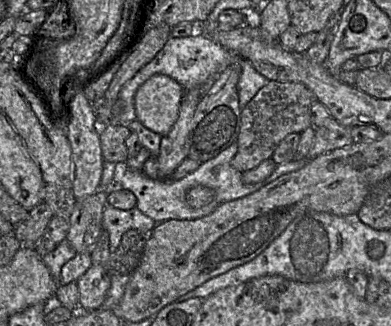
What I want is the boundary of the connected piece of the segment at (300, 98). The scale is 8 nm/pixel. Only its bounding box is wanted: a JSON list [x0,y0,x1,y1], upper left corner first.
[231,80,317,172]

